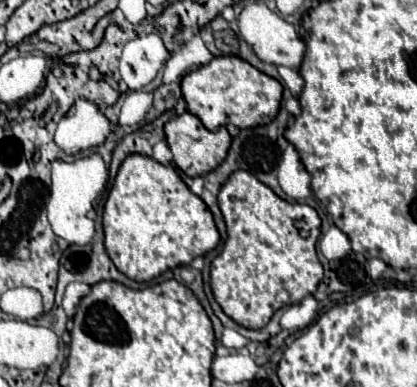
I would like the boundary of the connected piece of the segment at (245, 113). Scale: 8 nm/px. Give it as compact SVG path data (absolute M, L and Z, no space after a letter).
M216 56L212 62L182 78L182 96L188 104L188 112L196 114L208 130L218 130L226 124L254 128L270 124L276 118L282 100L282 84L238 56Z

